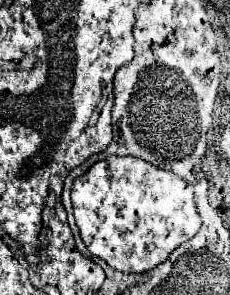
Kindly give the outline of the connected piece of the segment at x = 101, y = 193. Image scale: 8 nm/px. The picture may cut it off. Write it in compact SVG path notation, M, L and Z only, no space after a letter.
M111 156L93 164L85 178L73 182L71 200L87 250L121 272L155 268L201 228L193 188L173 172L133 156Z

